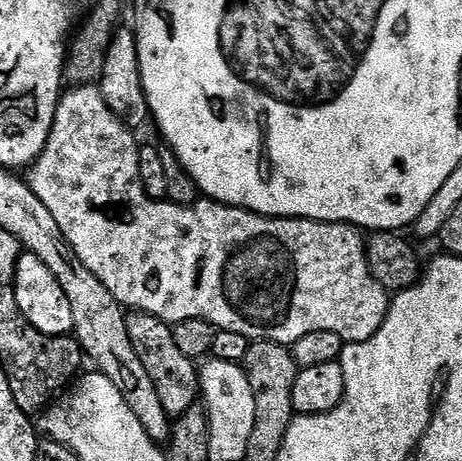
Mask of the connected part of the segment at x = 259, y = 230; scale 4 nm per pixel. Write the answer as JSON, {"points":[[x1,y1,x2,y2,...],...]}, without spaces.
{"points":[[75,85,67,89,58,99,56,116,46,141,46,147,34,165,29,167,28,181,32,192,40,196,44,208,52,212,56,224,60,224,60,232,66,237,66,242,76,252,76,256,116,296,116,300,127,311,142,310,146,314,156,316,160,320,175,324,193,318,200,318,210,322,218,330,240,332,240,336,251,340,265,340,279,342,281,346,293,347,300,336,308,336,308,332,336,332,343,343,367,342,374,338,376,332,386,319,390,311,391,295,375,280,368,268,366,259,366,238,363,231,347,222,313,222,307,218,266,218,262,214,253,214,250,210,237,210,234,206,226,206,223,202,199,200,191,206,178,206,167,200,149,198,140,184,140,168,138,167,139,139,133,138,131,127,122,123,108,108,101,89,97,85]]}

